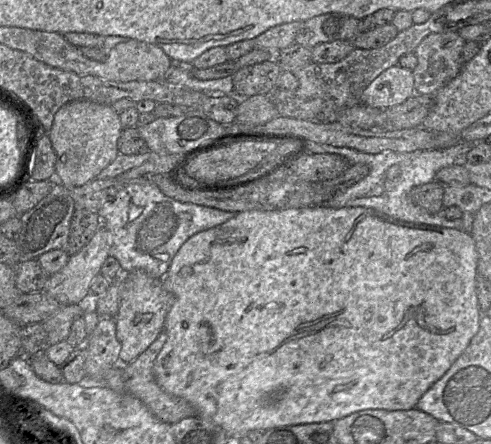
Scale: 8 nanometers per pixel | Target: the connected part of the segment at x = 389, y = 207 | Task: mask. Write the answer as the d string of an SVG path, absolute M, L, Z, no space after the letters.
M307 141L306 149L313 154L338 154L345 157L351 165L365 163L370 168L370 172L365 178L345 190L335 192L330 196L325 203L327 206L336 209L345 207L366 207L406 223L426 224L471 233L475 214L463 212L462 219L449 220L446 218L443 209L438 213L430 213L424 208L414 204L410 199L410 192L416 186L436 180L436 174L440 169L457 162L463 162L464 156L472 144L475 143L458 143L447 149L404 153L386 150L381 153L370 154L348 147L334 147L332 145Z

